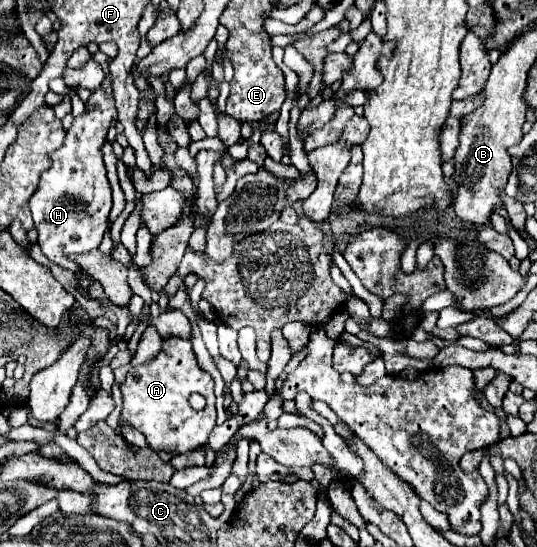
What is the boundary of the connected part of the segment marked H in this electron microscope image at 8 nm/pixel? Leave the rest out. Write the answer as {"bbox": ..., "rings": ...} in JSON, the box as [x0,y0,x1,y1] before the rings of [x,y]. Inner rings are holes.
{"bbox":[30,90,116,270],"rings":[[[102,90],[92,92],[90,100],[86,102],[86,114],[80,118],[74,118],[74,124],[66,132],[64,146],[52,154],[52,166],[42,174],[40,186],[34,192],[34,196],[30,198],[32,218],[34,218],[34,226],[38,230],[38,244],[44,252],[44,256],[48,256],[54,264],[58,264],[62,268],[70,268],[70,270],[80,268],[74,260],[70,260],[70,256],[78,256],[78,254],[96,250],[102,242],[106,228],[108,228],[108,214],[112,208],[112,188],[106,178],[106,168],[102,162],[100,148],[106,140],[106,132],[108,132],[108,126],[112,120],[116,120],[114,100],[104,96]]]}

